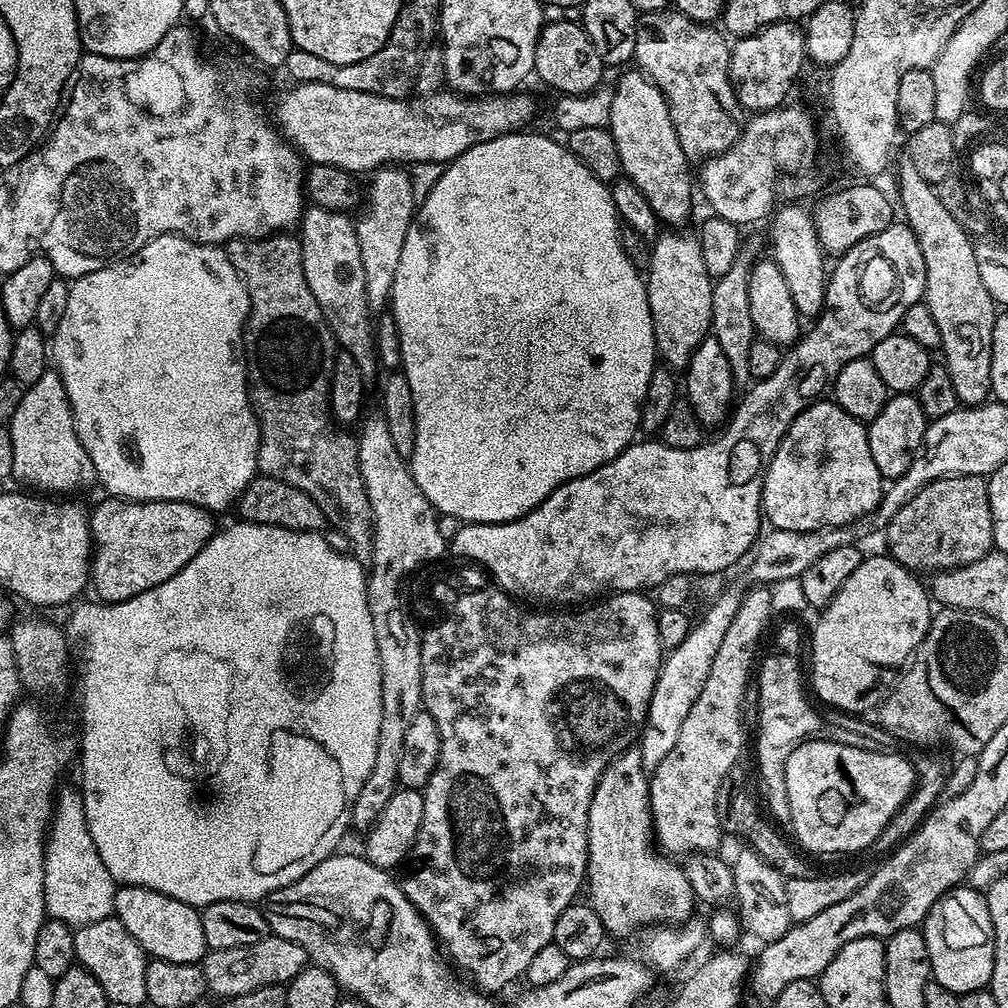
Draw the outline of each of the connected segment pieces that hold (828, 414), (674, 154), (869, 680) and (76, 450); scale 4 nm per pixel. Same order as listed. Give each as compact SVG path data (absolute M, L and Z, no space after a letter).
M812 402L805 407L804 411L798 414L798 418L790 426L790 430L784 435L784 441L778 446L778 450L772 456L772 461L768 464L768 472L764 475L764 494L762 497L762 512L772 523L773 529L781 528L782 530L798 530L805 532L806 530L818 530L819 528L842 528L845 526L855 525L855 520L867 517L876 511L880 505L882 495L882 477L878 466L874 466L874 457L870 455L870 442L868 441L868 429L861 421L856 420L850 414L846 414L846 410L842 410L836 403L828 402L828 404L820 404L824 402Z
M639 70L626 73L616 84L616 93L613 94L612 105L608 108L606 124L618 146L623 175L632 180L634 186L638 186L638 190L642 190L642 194L646 194L646 202L650 202L650 206L656 217L660 219L661 225L684 226L688 220L688 215L692 212L694 176L692 180L691 174L688 173L688 167L690 167L688 155L684 153L674 134L668 102L658 90L658 86Z
M865 555L861 559L858 570L854 570L854 574L846 578L842 590L838 590L828 607L819 613L820 621L812 632L811 691L814 696L816 691L817 701L825 700L844 712L868 712L876 703L877 707L886 696L884 687L887 686L888 680L884 675L887 674L888 668L894 667L895 664L903 665L919 648L932 624L934 608L930 603L929 589L925 585L923 588L915 580L917 577L897 560L893 560L891 555L883 555Z
M49 370L38 378L38 382L27 385L22 406L18 406L18 414L10 421L12 429L12 441L14 442L14 470L13 477L21 480L24 485L32 490L39 490L44 494L76 494L83 488L97 483L94 462L90 462L90 454L82 446L78 438L78 430L74 426L74 414L70 402L66 398L66 386L62 386L62 378L59 372Z

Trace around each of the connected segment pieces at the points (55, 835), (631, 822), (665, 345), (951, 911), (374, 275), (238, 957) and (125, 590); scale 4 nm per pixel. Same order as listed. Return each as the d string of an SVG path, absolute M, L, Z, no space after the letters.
M61 787L57 791L44 846L44 910L53 920L61 920L69 926L79 926L104 920L116 911L116 889L110 870L102 858L98 858L98 846L90 838L90 826L86 826L84 793L79 787Z
M639 751L624 752L613 755L611 759L605 763L604 772L600 775L600 780L596 784L596 789L592 795L590 802L590 814L588 815L588 871L586 873L586 892L588 888L587 899L590 901L592 908L598 914L598 918L602 918L602 926L605 933L609 937L612 936L628 936L653 925L653 924L670 924L677 925L679 916L684 916L684 912L692 912L688 909L688 891L692 889L690 882L684 883L684 892L680 892L680 900L676 900L676 896L672 896L672 892L668 892L668 884L664 884L664 872L660 872L660 868L656 868L656 864L652 864L652 856L657 852L654 847L654 829L652 826L652 800L648 796L648 785L650 783L649 773L646 771L644 764L640 761Z
M668 230L657 235L650 248L646 265L646 287L650 318L654 326L654 342L659 359L673 370L687 369L692 351L709 335L712 327L712 286L713 277L708 275L706 262L702 262L700 241L695 235L687 236L684 230Z
M957 886L928 911L922 931L926 938L932 979L954 993L969 992L991 985L996 957L996 935L987 899L977 889Z
M385 166L371 173L372 181L368 188L366 184L366 199L362 204L364 213L360 220L355 221L358 250L362 253L362 270L366 273L366 298L372 310L389 307L394 278L398 274L398 262L402 262L402 246L418 211L418 196L416 200L412 180L403 170L400 166Z
M271 934L246 946L212 948L205 952L202 961L208 992L216 995L216 998L250 994L250 990L259 990L261 986L286 986L301 970L309 967L309 964L306 950L298 946L298 942L290 942L290 938Z
M104 498L104 501L90 512L92 525L92 542L94 551L90 565L90 584L101 601L106 604L117 604L134 598L170 577L192 561L205 548L215 535L215 517L208 509L192 503L177 500L134 501L119 498Z

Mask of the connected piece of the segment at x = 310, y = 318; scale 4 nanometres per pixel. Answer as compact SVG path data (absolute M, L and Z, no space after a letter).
M273 234L270 236L239 236L236 240L229 240L226 244L226 251L230 258L230 266L242 278L242 282L248 291L248 322L244 326L244 358L247 361L246 375L248 378L248 387L250 389L250 399L252 402L252 411L256 414L256 423L260 426L260 445L256 455L256 467L259 475L278 478L290 486L300 488L306 494L310 494L316 500L320 496L328 496L320 484L332 484L332 472L360 472L360 464L357 461L357 446L359 441L355 435L342 434L331 417L331 408L328 406L329 382L332 380L332 366L335 360L336 343L332 337L331 330L328 329L328 323L324 320L322 310L318 302L314 299L314 294L310 294L310 286L306 286L306 274L300 265L300 242L292 234Z

